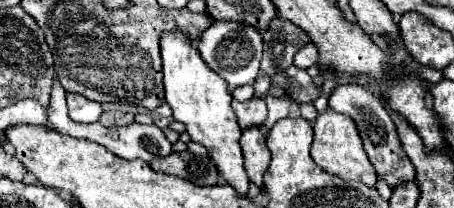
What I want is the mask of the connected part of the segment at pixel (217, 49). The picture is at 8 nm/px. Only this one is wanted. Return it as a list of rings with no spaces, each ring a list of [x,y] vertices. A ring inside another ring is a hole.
[[[212,22],[198,40],[198,52],[208,64],[208,68],[222,76],[228,82],[228,88],[234,90],[256,80],[263,55],[263,39],[256,28],[244,22]]]

